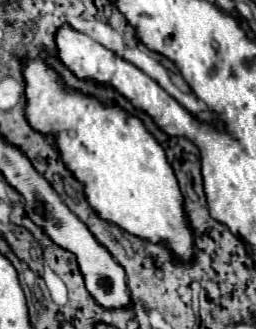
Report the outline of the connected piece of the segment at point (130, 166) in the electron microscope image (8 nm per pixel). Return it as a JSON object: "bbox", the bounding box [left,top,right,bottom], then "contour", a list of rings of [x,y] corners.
{"bbox":[23,55,191,257],"contour":[[[41,55],[31,57],[23,67],[23,77],[27,81],[27,119],[33,129],[41,133],[55,133],[55,145],[65,161],[65,165],[75,173],[75,177],[85,185],[85,197],[89,205],[105,221],[113,221],[131,235],[143,237],[147,241],[167,241],[179,257],[191,257],[191,229],[183,221],[183,197],[171,165],[165,159],[165,151],[155,141],[155,137],[145,129],[137,117],[129,117],[117,107],[107,107],[91,97],[69,91],[53,69],[49,69]]]}

